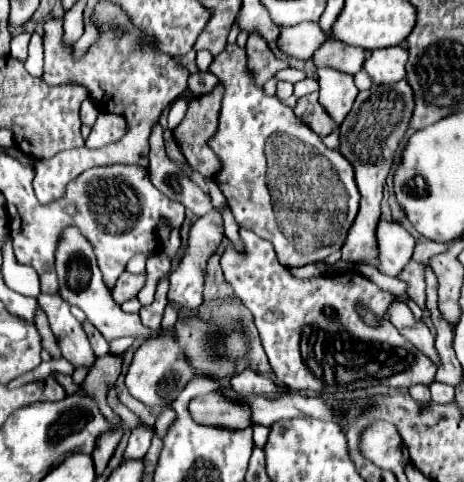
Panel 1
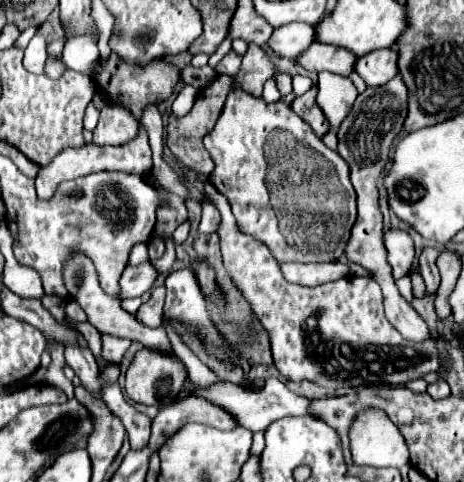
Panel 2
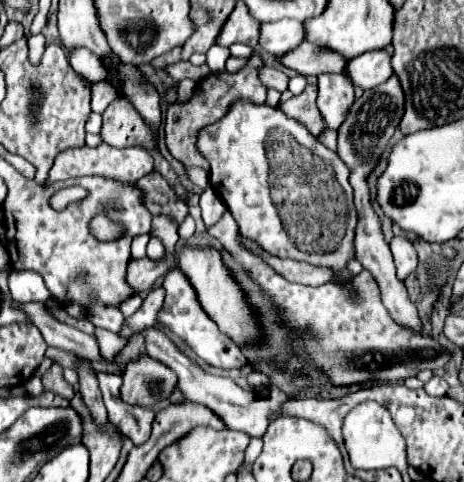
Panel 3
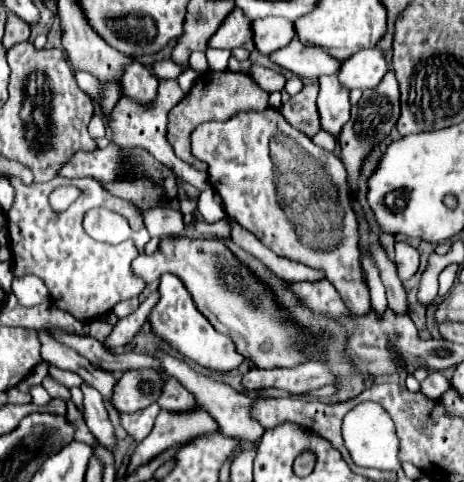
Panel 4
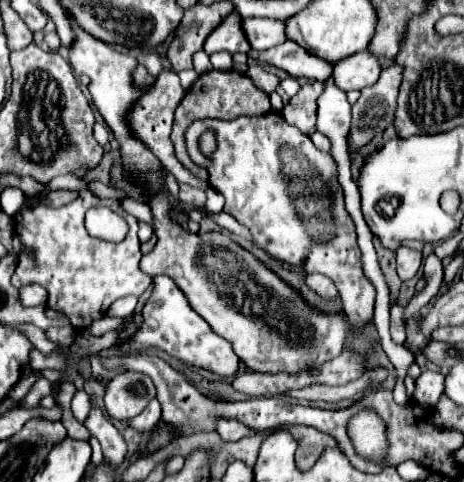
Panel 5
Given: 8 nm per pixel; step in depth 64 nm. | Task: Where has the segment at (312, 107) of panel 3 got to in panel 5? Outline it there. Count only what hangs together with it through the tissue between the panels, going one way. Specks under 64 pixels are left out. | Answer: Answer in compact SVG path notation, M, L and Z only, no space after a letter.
M310 82L300 88L296 96L282 108L282 116L290 126L296 126L306 136L316 132L316 100L324 88L324 82Z

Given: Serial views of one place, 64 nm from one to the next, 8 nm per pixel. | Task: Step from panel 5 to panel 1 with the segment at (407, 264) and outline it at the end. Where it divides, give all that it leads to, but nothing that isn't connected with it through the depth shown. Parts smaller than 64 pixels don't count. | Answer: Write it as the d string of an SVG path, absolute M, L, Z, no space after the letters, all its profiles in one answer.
M380 218L380 224L376 226L376 246L378 246L376 268L382 274L398 276L398 272L402 272L402 268L412 258L414 244L416 240L404 226Z

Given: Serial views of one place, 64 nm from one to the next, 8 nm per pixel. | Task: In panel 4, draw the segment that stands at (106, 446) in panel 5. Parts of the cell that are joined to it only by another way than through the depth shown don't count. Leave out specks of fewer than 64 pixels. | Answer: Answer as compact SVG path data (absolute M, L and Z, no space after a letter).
M84 382L80 388L84 392L84 416L86 416L86 424L88 424L90 432L108 450L114 450L114 428L110 422L108 408L102 400L102 394L94 386L90 386L88 382Z

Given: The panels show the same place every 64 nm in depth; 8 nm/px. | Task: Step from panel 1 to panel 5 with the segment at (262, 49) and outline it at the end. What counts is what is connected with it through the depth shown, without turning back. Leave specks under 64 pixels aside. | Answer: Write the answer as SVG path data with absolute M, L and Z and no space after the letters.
M212 70L212 72L206 72L202 74L194 84L192 88L186 92L184 100L180 102L180 106L176 108L176 114L174 114L174 126L172 126L172 144L176 148L176 158L188 166L196 176L200 176L202 180L208 180L208 172L206 168L200 168L196 166L188 152L186 152L186 146L184 146L184 132L186 128L196 122L196 120L204 120L204 118L218 118L218 120L232 120L236 116L254 116L254 114L268 114L272 108L270 108L270 100L268 100L268 94L260 88L254 86L254 82L246 76L246 74L240 74L236 70L230 70L230 72L220 72L220 70Z

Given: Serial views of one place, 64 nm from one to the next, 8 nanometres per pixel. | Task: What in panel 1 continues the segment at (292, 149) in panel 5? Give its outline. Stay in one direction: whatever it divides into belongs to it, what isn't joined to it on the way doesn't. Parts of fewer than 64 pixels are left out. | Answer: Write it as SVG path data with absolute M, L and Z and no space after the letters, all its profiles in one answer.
M228 44L226 50L212 60L208 70L218 76L224 86L220 124L212 138L212 150L222 162L222 168L216 174L216 184L226 196L236 222L272 242L280 264L288 264L292 268L322 262L328 254L332 254L332 250L342 248L356 218L360 192L354 182L354 166L338 150L326 148L324 142L306 124L302 124L290 106L282 104L276 96L266 96L264 90L256 86L254 76L248 70L246 50L238 44Z

